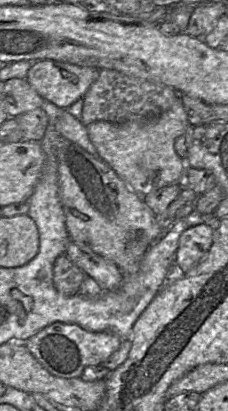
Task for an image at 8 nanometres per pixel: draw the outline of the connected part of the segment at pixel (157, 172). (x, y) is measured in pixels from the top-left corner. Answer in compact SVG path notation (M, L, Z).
M181 98L176 99L169 110L147 121L127 121L116 124L96 121L87 126L89 139L98 156L140 196L176 183L183 183L187 166L184 159L175 152L175 140L192 126Z

